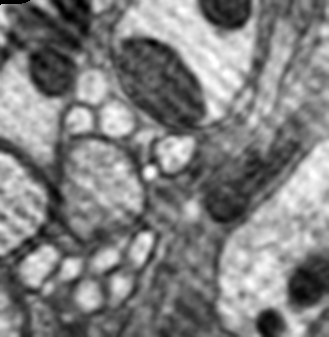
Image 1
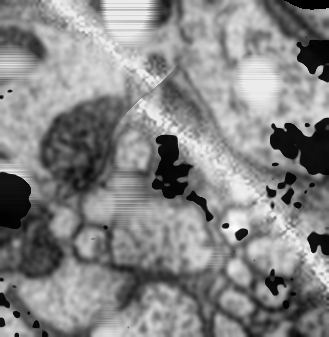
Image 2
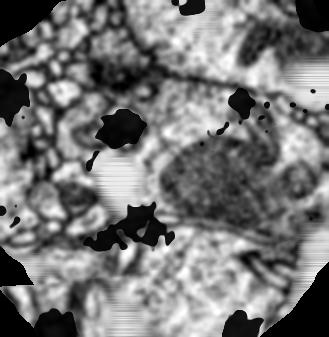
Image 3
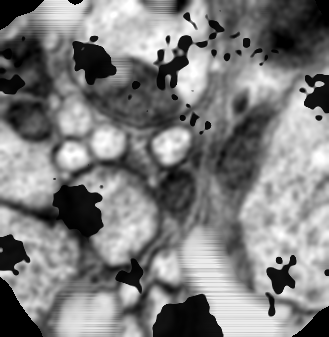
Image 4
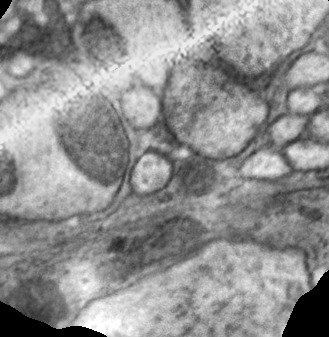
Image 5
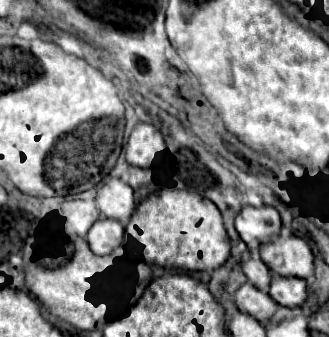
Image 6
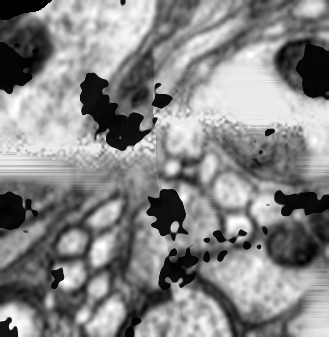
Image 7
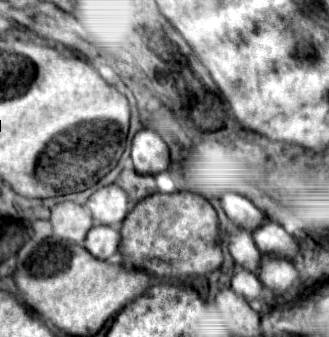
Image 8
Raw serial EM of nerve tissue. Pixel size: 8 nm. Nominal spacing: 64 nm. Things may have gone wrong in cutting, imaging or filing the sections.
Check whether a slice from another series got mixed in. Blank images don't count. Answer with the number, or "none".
3

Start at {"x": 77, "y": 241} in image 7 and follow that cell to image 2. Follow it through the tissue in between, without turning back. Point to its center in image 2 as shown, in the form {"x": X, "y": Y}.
{"x": 272, "y": 257}

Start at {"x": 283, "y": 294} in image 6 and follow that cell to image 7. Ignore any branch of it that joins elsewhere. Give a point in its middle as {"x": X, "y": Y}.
{"x": 71, "y": 275}

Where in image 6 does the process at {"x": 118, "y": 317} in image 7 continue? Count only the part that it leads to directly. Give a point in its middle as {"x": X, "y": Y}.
{"x": 248, "y": 333}

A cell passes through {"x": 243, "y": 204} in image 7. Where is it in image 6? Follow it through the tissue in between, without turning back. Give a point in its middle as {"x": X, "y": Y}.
{"x": 117, "y": 200}

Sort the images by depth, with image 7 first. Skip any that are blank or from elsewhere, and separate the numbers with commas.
7, 1, 8, 5, 4, 2, 6

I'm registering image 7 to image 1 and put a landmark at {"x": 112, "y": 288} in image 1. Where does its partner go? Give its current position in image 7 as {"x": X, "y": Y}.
{"x": 69, "y": 254}

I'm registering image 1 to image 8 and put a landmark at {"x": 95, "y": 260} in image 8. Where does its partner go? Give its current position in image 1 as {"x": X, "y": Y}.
{"x": 61, "y": 119}

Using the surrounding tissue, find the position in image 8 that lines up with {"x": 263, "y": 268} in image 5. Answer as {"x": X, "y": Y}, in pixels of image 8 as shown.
{"x": 293, "y": 123}

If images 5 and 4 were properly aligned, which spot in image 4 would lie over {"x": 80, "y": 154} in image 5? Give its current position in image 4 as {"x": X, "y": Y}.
{"x": 148, "y": 77}

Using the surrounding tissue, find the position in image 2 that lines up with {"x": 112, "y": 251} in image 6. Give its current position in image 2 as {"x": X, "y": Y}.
{"x": 97, "y": 256}

